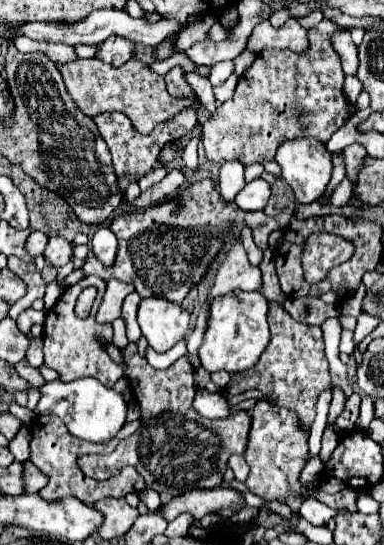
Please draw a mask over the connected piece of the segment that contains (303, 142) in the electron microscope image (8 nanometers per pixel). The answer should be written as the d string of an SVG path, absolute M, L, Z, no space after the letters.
M301 137L301 139L293 139L293 141L285 141L275 155L275 161L281 165L281 173L283 179L291 185L291 189L295 191L297 203L313 203L315 199L319 199L325 189L327 183L331 179L331 153L327 151L327 147L323 143L319 143L313 137Z

